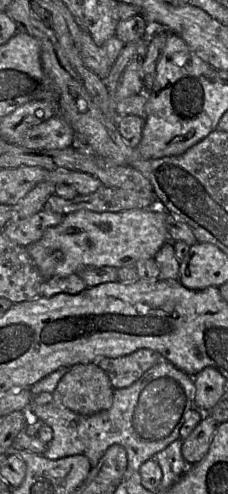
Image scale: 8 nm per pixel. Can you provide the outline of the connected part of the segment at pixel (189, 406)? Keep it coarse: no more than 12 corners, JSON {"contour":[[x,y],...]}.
{"contour":[[163,360],[91,416],[27,410],[53,430],[51,460],[110,446],[125,476],[173,441],[195,409],[193,377]]}

